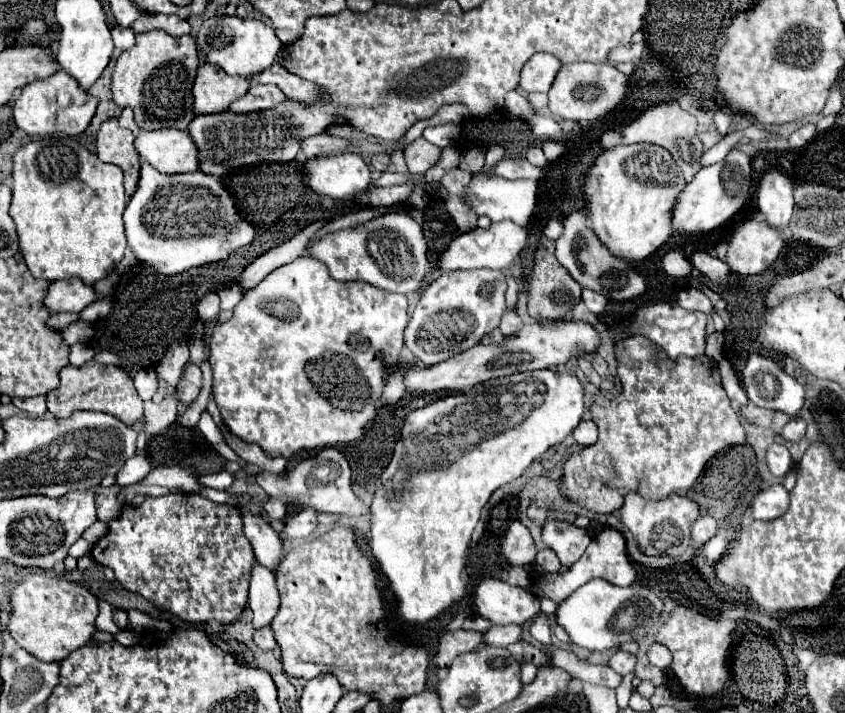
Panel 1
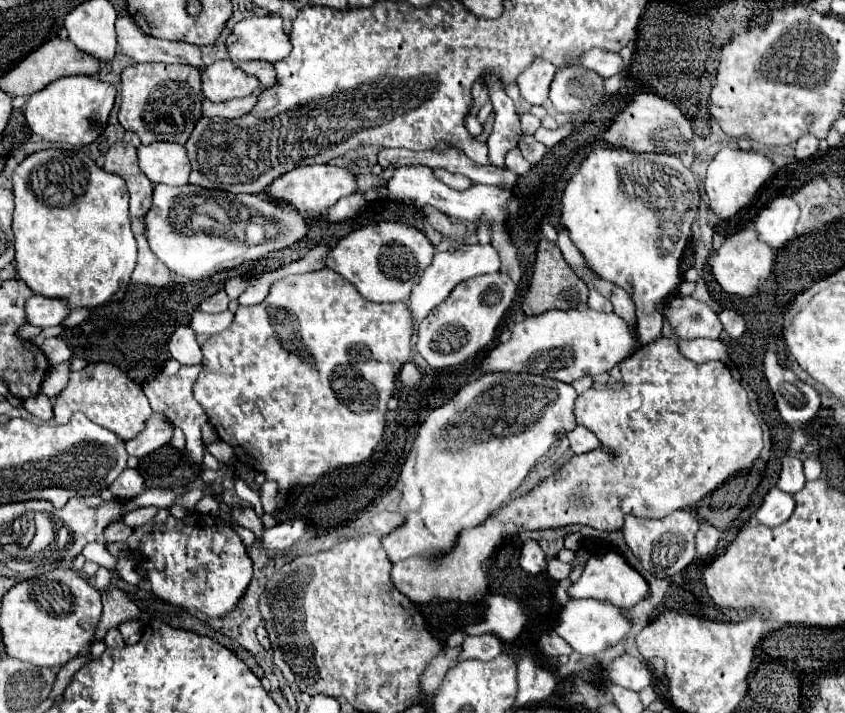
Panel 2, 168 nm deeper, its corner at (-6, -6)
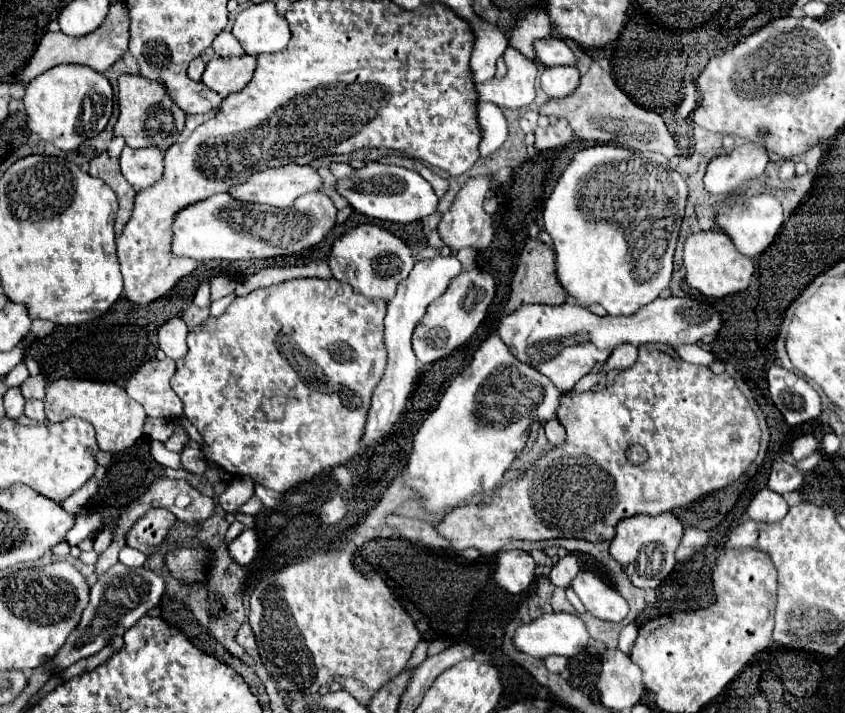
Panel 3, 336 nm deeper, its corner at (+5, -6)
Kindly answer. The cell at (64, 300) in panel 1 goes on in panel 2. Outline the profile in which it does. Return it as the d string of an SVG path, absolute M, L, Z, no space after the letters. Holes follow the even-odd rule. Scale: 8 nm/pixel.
M33 295L25 305L25 317L29 325L35 327L53 327L59 325L69 315L67 303L61 299L47 299L41 295Z

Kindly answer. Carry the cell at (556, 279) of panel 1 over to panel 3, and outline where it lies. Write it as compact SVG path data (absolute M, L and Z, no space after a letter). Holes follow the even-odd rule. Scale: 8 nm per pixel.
M528 239L522 253L520 253L516 275L512 279L512 293L510 293L510 301L506 303L506 313L512 313L518 307L528 305L528 303L564 305L566 299L568 299L568 293L556 277L556 255L554 255L554 251L548 245L544 245L540 239Z

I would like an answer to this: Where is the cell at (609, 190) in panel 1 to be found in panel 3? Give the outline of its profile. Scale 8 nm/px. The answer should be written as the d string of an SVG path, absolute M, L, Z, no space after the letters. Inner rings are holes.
M594 145L578 151L544 207L544 231L550 233L556 247L558 281L578 305L600 303L610 315L628 317L636 313L640 307L658 299L670 285L672 257L686 201L686 179L660 153L636 153L616 145ZM616 185L634 185L634 193L642 193L642 199L632 199L628 189L616 189Z

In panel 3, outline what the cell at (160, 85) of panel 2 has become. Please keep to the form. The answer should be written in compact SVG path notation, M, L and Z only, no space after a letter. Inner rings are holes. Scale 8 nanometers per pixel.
M120 75L118 77L118 121L114 133L126 139L128 147L158 147L166 151L174 145L184 129L186 113L172 101L162 81L152 81L140 75Z

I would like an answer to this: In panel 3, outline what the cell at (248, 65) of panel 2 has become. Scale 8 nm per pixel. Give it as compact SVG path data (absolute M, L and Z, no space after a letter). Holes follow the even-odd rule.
M222 31L214 43L212 43L214 51L220 55L220 57L244 57L244 49L240 47L240 43L232 37L230 31Z

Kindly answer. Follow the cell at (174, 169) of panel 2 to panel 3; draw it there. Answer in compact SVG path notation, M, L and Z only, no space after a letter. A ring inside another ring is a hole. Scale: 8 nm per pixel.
M124 147L120 155L120 167L126 181L130 181L138 191L142 191L158 183L164 175L164 153L154 147Z

